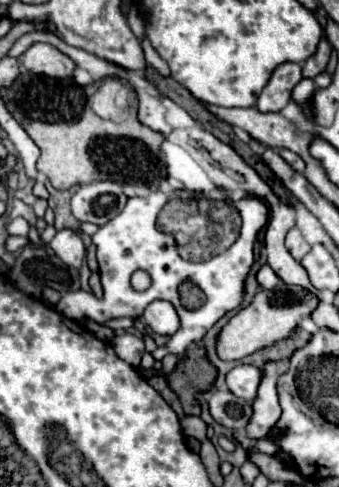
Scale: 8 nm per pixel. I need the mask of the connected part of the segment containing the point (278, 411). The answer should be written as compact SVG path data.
M268 362L264 368L264 378L258 388L258 396L252 402L254 416L246 428L248 438L252 440L270 440L274 436L274 426L282 416L282 408L278 404L278 394L276 394L276 364Z

